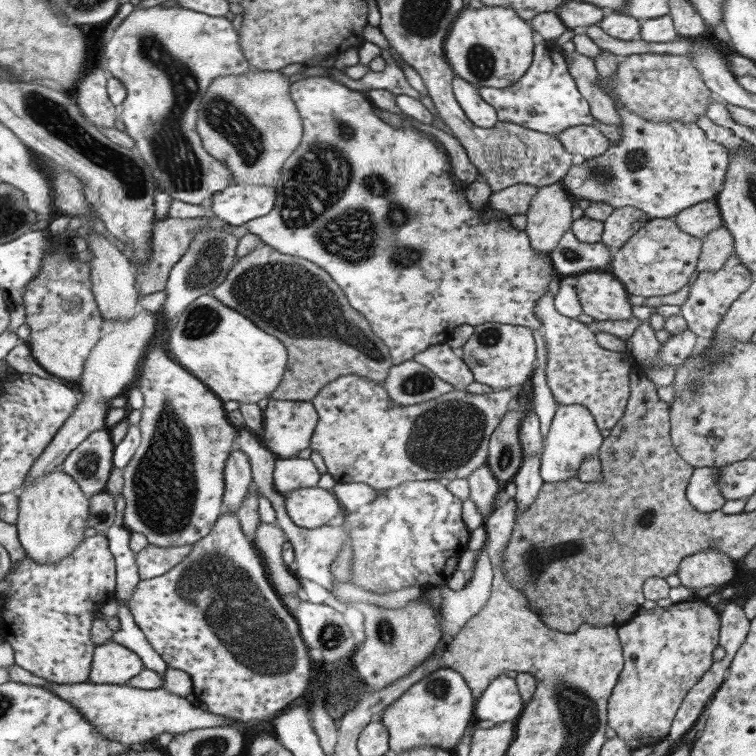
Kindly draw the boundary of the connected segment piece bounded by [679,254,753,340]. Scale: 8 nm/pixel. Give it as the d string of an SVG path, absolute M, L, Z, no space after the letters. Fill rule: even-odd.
M735 254L727 257L723 267L719 271L703 271L690 284L689 297L679 306L679 315L684 318L687 328L699 338L712 340L715 327L727 313L731 304L743 293L752 283L753 275L747 271L743 263L737 259Z

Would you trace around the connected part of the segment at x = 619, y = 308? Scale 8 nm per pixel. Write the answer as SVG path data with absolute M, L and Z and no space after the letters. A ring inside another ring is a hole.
M585 272L572 281L579 291L584 313L594 321L631 317L628 290L612 272Z

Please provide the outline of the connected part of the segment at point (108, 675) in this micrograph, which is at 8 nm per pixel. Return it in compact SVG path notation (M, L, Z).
M113 640L96 647L89 681L129 685L145 668L146 664L137 652Z

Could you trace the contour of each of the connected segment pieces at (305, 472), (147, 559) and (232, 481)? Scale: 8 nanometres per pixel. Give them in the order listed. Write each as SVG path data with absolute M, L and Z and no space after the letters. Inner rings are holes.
M279 458L276 462L274 485L282 495L300 488L316 487L319 480L321 480L321 474L310 459Z
M149 545L145 550L137 552L138 565L142 580L157 578L175 568L191 552L192 545L159 547Z
M235 449L226 464L226 494L224 512L237 512L241 503L255 486L250 458L242 450Z

